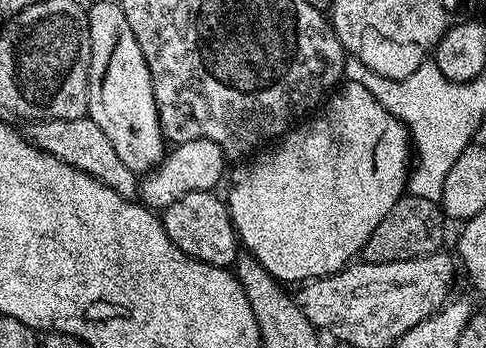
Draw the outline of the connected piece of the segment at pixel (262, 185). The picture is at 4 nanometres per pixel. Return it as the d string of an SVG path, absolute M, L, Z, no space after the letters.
M345 81L339 89L327 95L326 101L311 117L293 125L287 134L268 149L260 152L265 152L265 154L257 153L237 165L241 166L232 174L232 183L228 186L226 201L228 215L232 218L239 245L256 258L258 264L262 264L262 268L266 268L266 272L270 272L270 276L274 276L281 284L289 284L288 282L303 284L314 278L325 278L331 274L337 274L344 269L363 251L366 240L370 240L370 232L374 232L374 228L378 228L382 216L386 216L386 212L390 212L390 208L394 208L394 204L406 193L410 169L408 129L393 114L386 112L386 108L382 108L382 104L378 104L378 100L374 100L374 96L370 96L370 92L366 92L366 88L362 88L362 84Z

